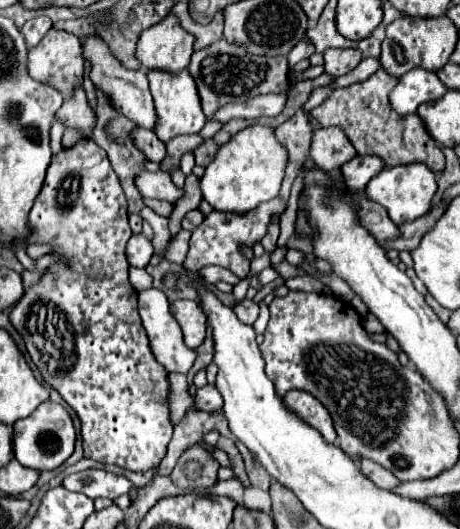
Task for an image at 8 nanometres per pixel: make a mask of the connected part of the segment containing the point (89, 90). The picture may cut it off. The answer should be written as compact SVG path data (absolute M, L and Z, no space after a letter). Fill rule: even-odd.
M84 57L84 80L83 80L83 88L87 94L87 98L89 100L89 104L93 110L96 110L97 107L97 99L95 96L95 86L89 78L89 73L91 71L90 62Z

